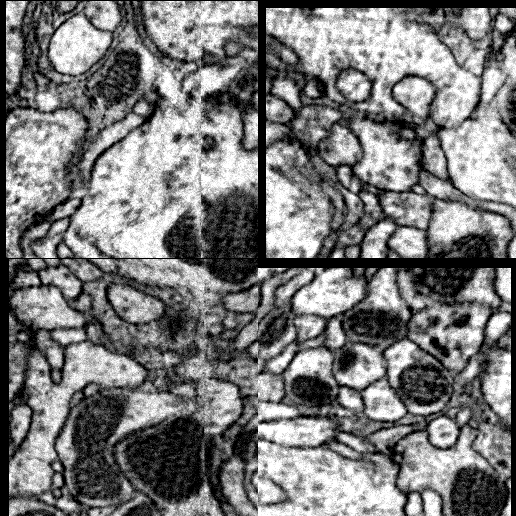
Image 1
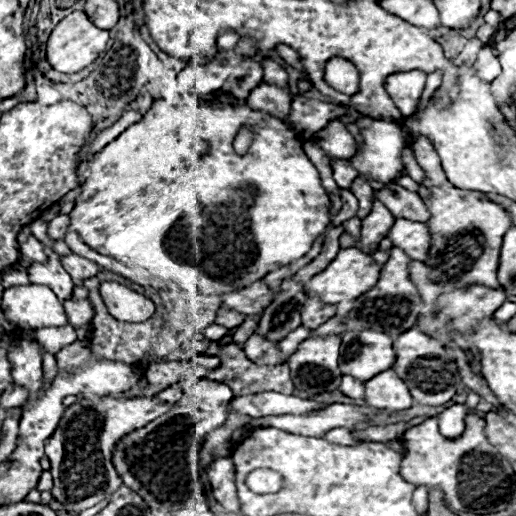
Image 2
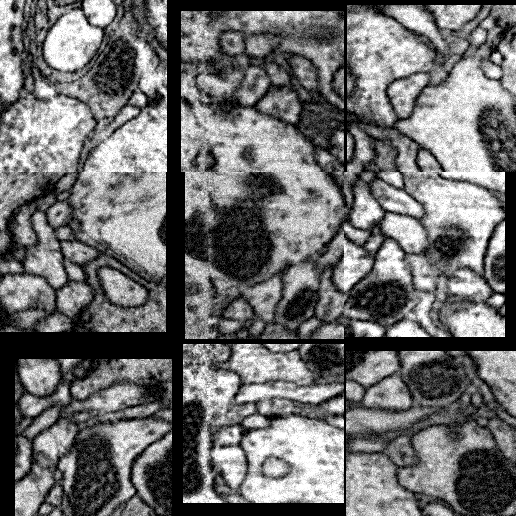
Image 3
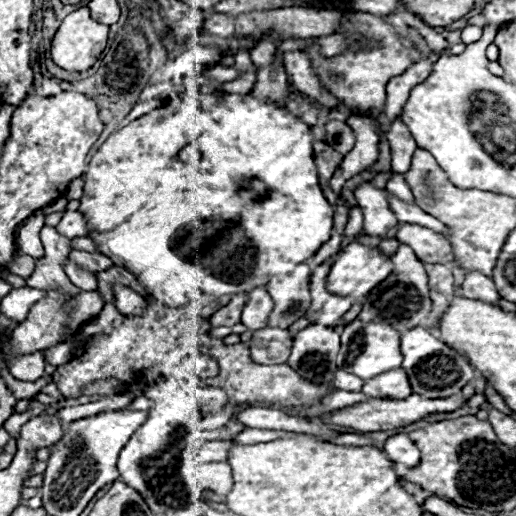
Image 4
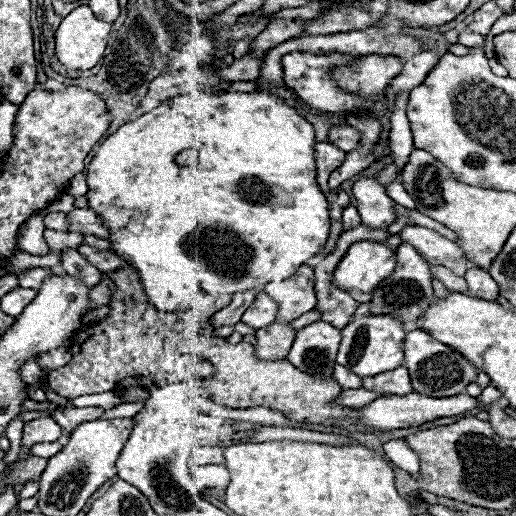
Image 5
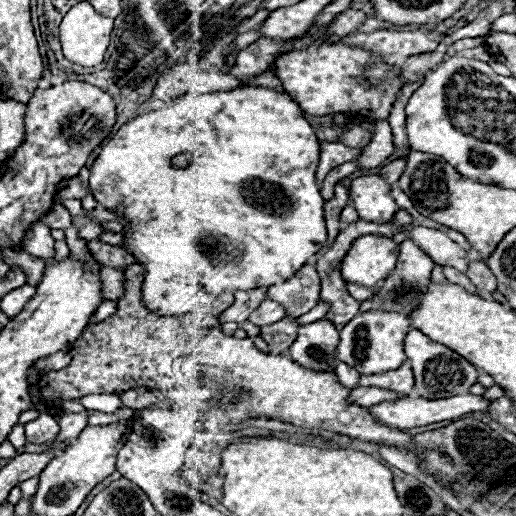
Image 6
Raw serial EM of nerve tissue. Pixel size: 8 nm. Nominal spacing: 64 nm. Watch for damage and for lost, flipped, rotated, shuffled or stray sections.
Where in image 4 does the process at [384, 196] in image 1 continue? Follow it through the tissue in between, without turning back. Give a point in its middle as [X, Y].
[405, 212]

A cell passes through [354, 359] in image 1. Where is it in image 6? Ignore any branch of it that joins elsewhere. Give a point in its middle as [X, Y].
[372, 343]

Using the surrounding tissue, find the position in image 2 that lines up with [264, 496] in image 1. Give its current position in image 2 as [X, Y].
[270, 486]

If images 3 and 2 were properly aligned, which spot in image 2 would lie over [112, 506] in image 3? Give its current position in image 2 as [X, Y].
[98, 491]

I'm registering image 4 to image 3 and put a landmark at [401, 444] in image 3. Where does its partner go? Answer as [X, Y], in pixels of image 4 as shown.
[400, 438]

